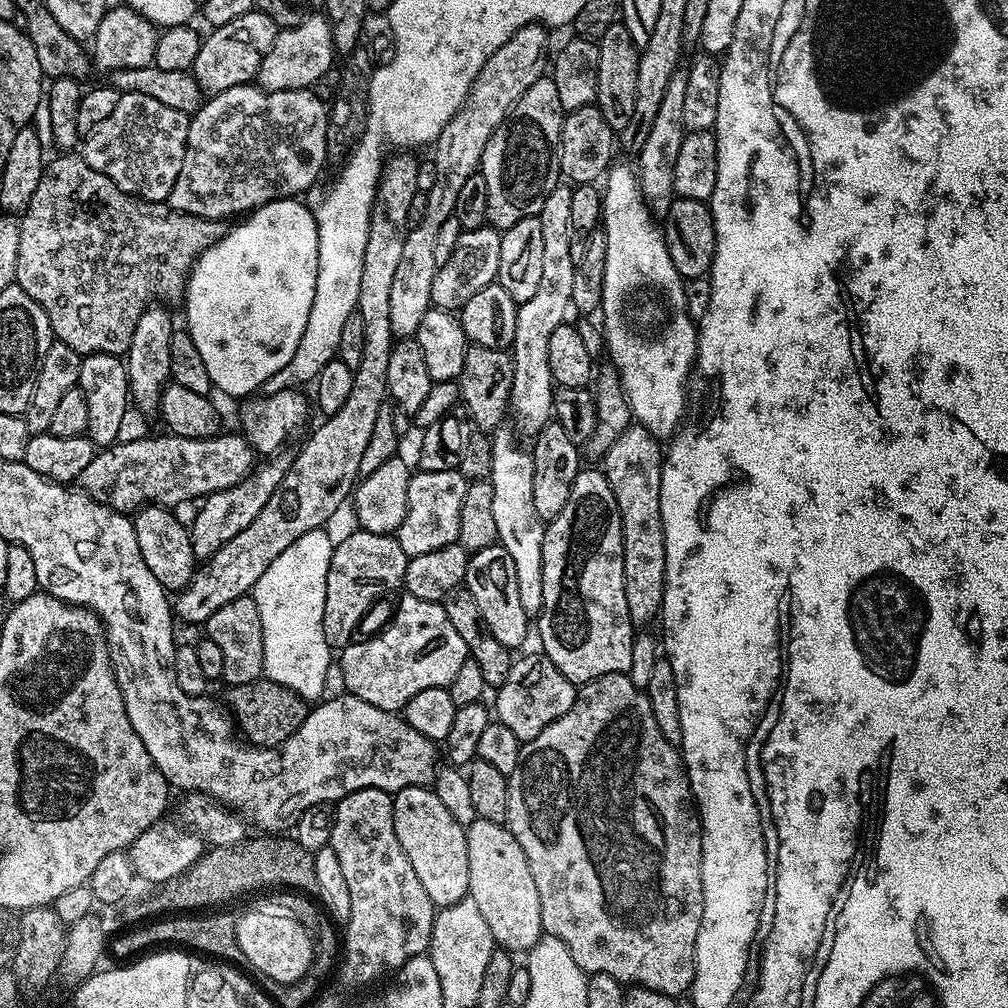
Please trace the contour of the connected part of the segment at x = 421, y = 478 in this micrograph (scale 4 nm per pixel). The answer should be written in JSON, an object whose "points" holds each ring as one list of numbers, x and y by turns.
{"points":[[457,469,441,470,423,472,416,470,409,475,408,478,408,493,406,494,406,518,402,518,402,526,398,529,394,535,396,541,402,546,402,550,409,558,417,556,418,554,430,554,430,550,442,550,444,546,450,546,458,541,458,518,462,518,462,498,466,498,466,490,468,489,469,481,462,475]]}

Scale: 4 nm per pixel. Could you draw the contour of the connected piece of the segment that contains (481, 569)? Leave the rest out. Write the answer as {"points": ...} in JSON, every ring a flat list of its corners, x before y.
{"points":[[497,542,486,550,471,553,464,584,468,592,474,594,474,602,478,602,478,610,488,632,498,638,503,648,515,650,522,647,528,636,530,618,526,610,522,610,522,594,518,594,518,574,514,574,514,558,506,554,504,547]]}

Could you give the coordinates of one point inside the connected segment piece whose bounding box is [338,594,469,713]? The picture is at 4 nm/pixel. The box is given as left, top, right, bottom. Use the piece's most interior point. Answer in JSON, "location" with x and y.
{"location":[420,650]}

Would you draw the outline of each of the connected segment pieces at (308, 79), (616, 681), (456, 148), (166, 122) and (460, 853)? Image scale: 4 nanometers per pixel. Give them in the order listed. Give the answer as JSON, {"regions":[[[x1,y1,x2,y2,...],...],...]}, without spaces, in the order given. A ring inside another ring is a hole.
{"regions":[[[327,15,307,16,298,26,277,31,274,46,270,46,266,58,260,64,259,87,267,93,311,89,318,78,326,74,326,70,334,67,332,56,332,26,328,23]],[[619,672,618,674,602,674,598,678,589,680,586,684,579,685,576,701,562,718,550,722,538,738,527,741,521,747,520,761,514,769,508,781,508,793,510,794,510,806,508,807,508,818,506,827,512,831,518,846,522,846,522,854,526,854,526,862,530,862,530,874,534,874,534,883,538,886,538,899,542,902,542,926,547,935,558,938,572,951,574,962,586,974,601,972,610,974,615,980,620,981,625,986,639,986,658,990,662,994,673,998,680,998,680,995,687,993,692,986,694,970,696,969,696,939,698,938,698,926,702,922,702,906,704,905,704,891,702,890,702,829,700,826,700,814,694,803,692,787,688,784,688,772,684,768,684,757,677,745,671,744,658,730,658,722,654,722,654,710,650,710,650,698,645,689,634,686,634,682,628,674],[644,798,652,798,656,808,660,810,662,818,668,820,680,820,676,826,668,826,670,830,684,830,684,838,676,836,674,840,670,838,670,848,668,848,668,860,664,852,664,824,660,820,648,820,648,818,660,818,658,810,648,810,648,808,638,808,638,806,648,806],[664,864,664,886,662,892,650,892,650,880,660,878,660,868]],[[527,24,514,34,514,38,510,38,510,42,503,44,488,59,486,66,482,66,472,87,472,93,461,106,460,113,445,126,440,137,436,139,434,163,437,168,437,182,426,194,428,213,417,228,415,225,409,231,390,290,390,326,397,337,415,337,418,324,422,322,428,309,433,307,432,283,438,267,438,230,442,230,442,222,454,215,458,194,462,194,466,178,477,175,480,159,486,150,486,142,490,142,490,138,508,119,509,112,520,101,522,94,526,94,526,90,530,90,530,86,534,86,534,82,540,79,545,71,544,47,548,44,547,34,549,35,545,25]],[[121,93,110,118,85,135,82,155,92,169,105,174,124,193,141,200,166,202,182,170,189,126,187,113,165,106,150,95]],[[428,786,404,788,392,796,394,810,394,834,398,834,398,846,406,850,418,882,430,894,430,902,437,909,454,906,468,895,470,886,470,858,468,857,468,834,465,825,460,824,442,806,435,790]]]}

